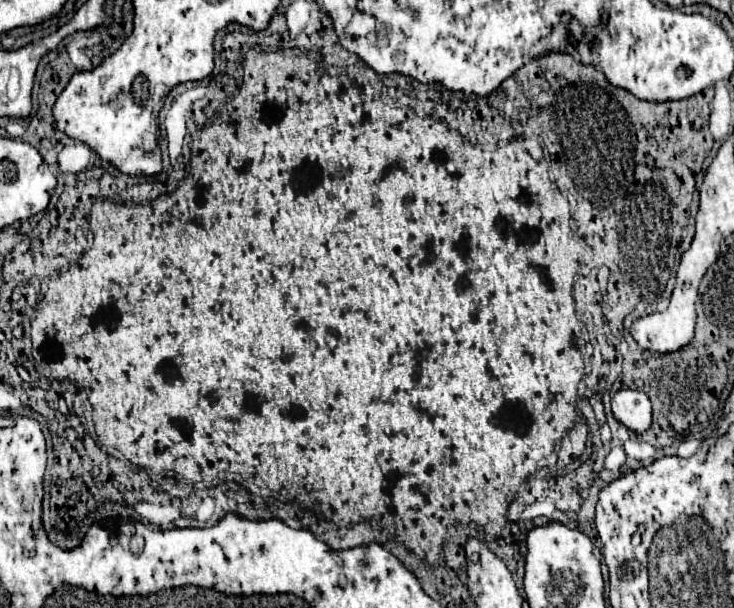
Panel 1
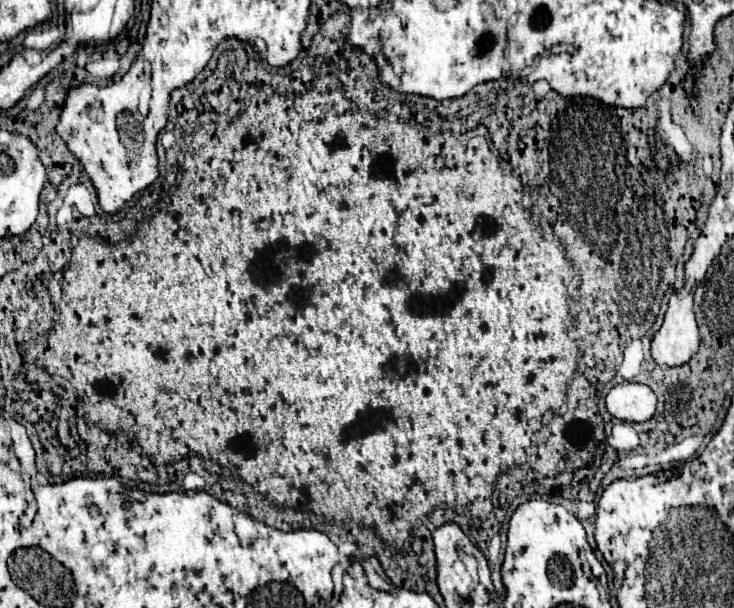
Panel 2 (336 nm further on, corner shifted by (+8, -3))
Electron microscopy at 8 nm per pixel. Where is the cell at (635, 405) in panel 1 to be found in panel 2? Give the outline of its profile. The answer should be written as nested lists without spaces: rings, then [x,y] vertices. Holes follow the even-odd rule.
[[[623,383],[607,393],[607,411],[629,423],[641,423],[655,413],[655,393],[641,383]]]

